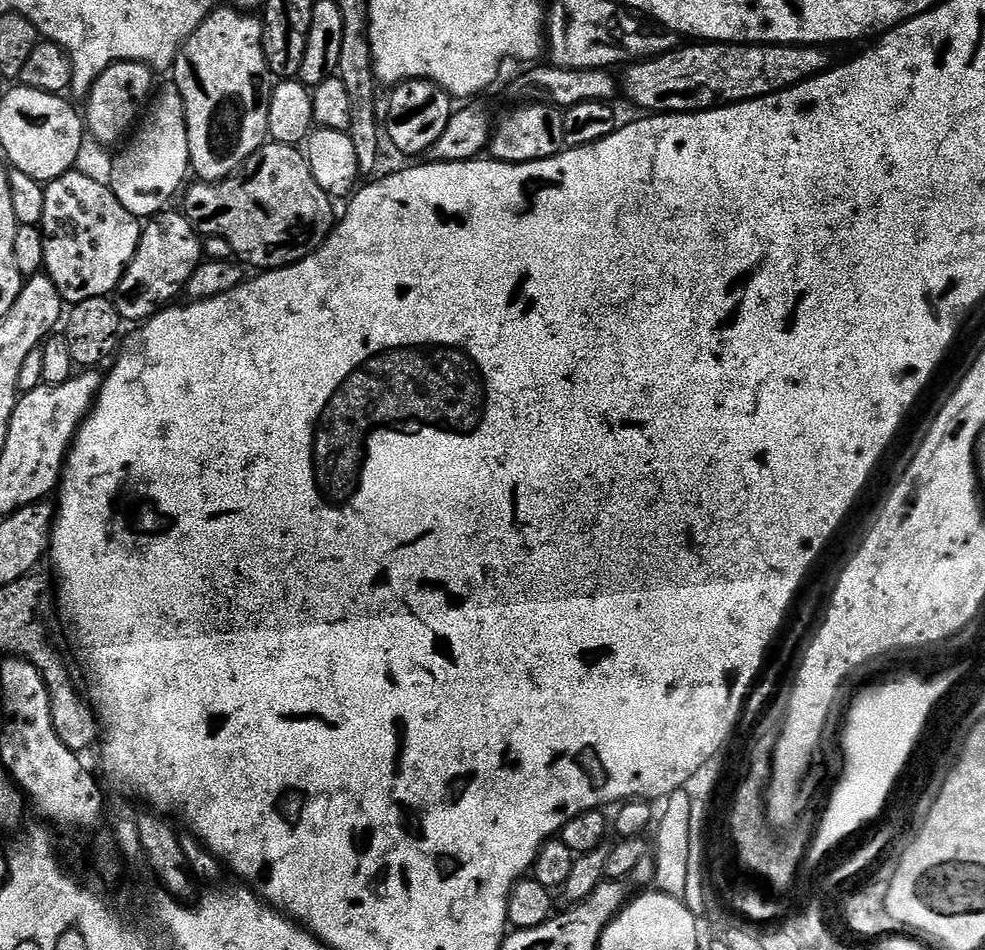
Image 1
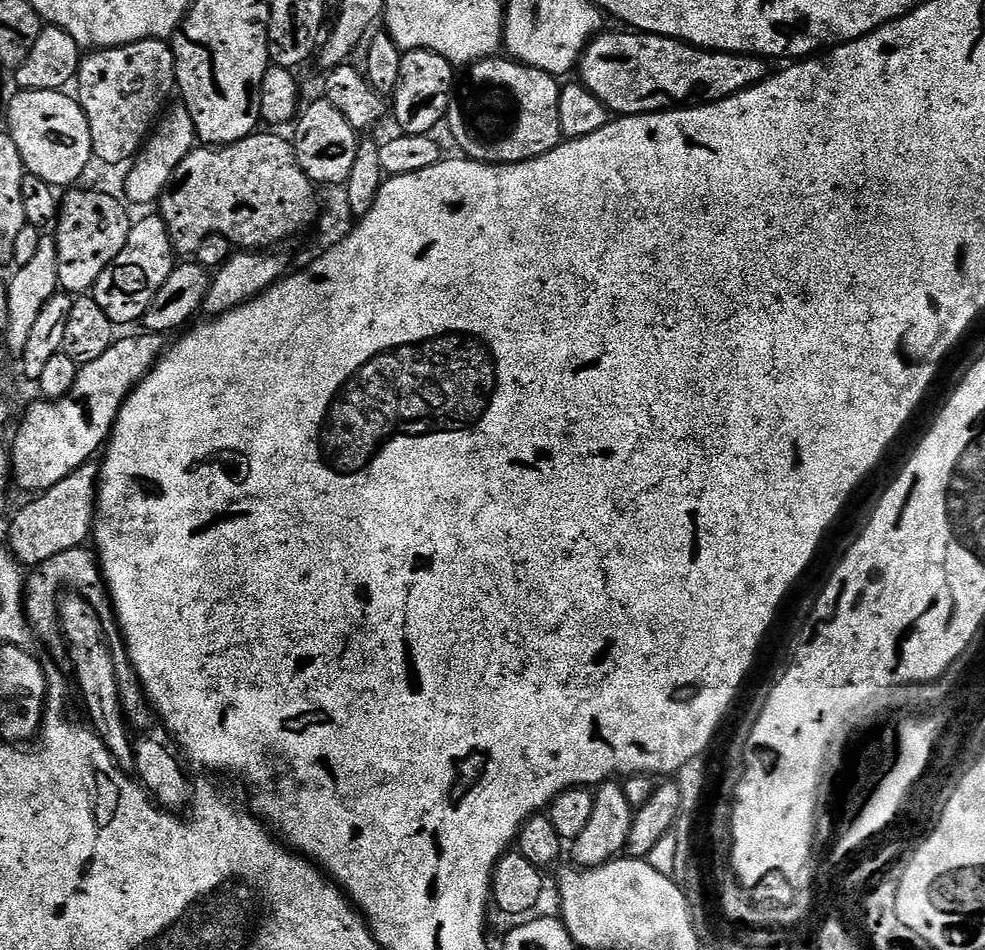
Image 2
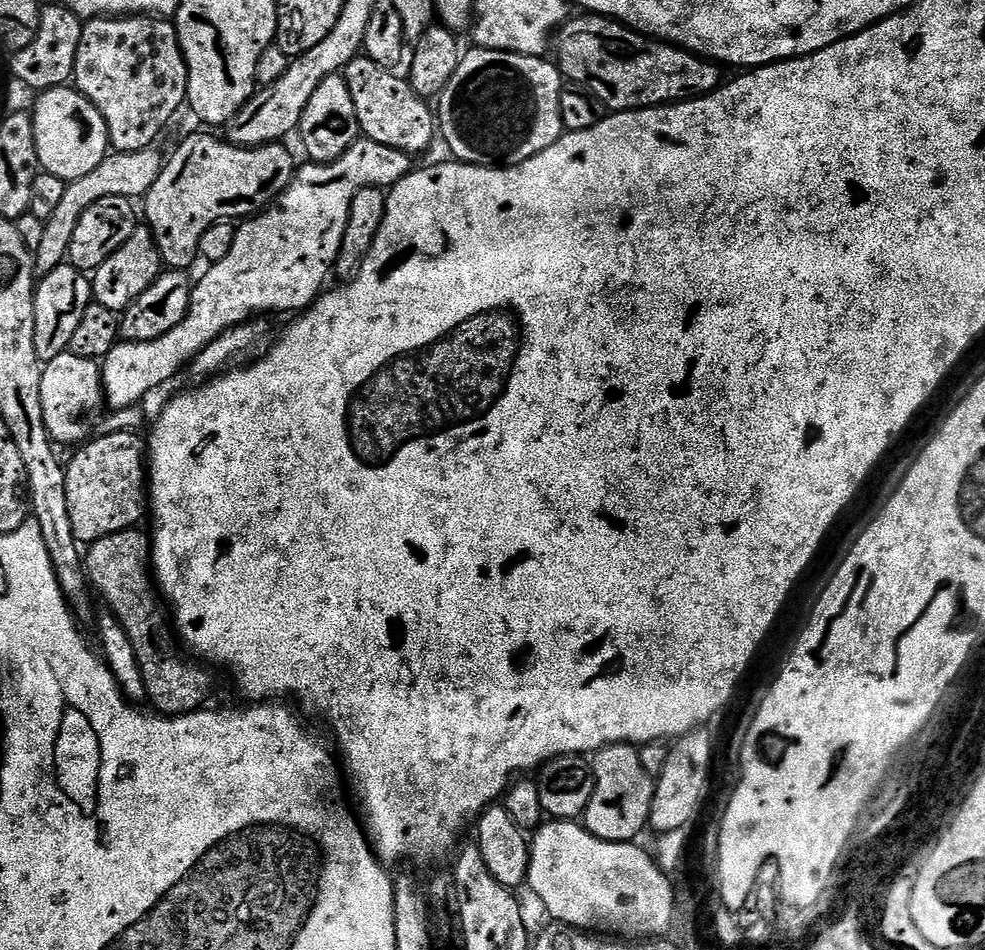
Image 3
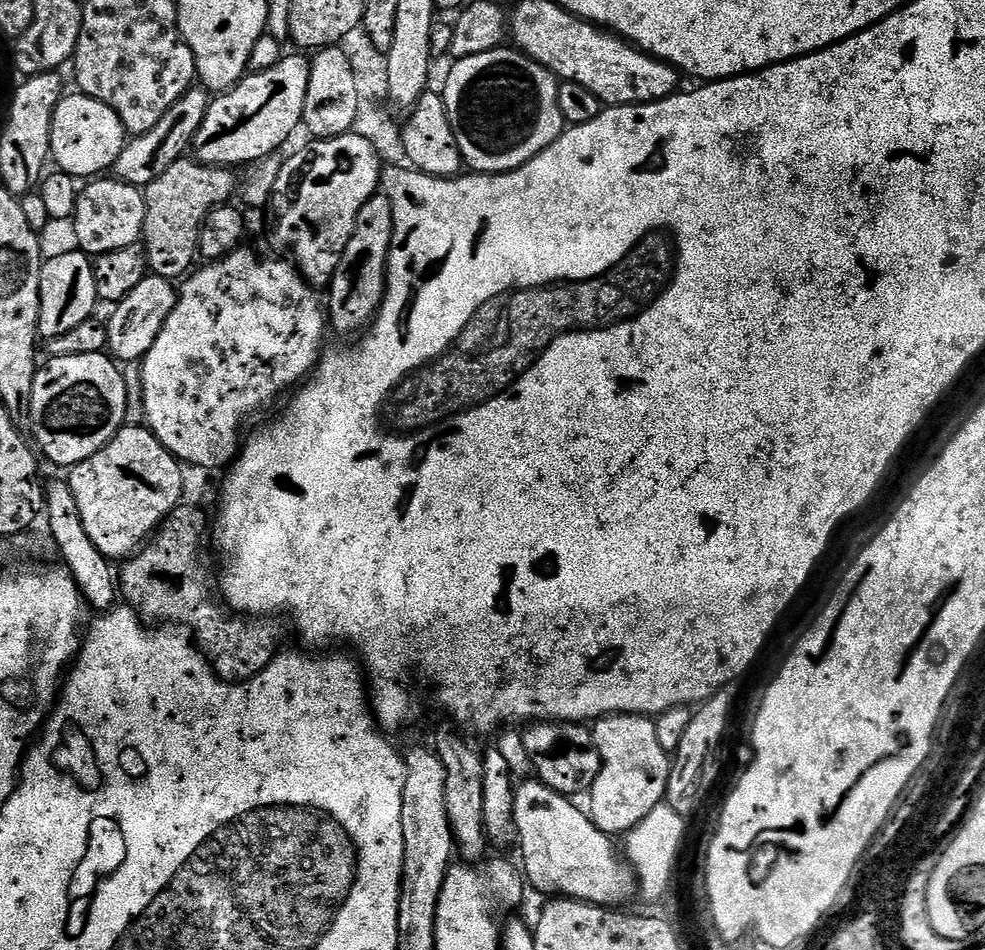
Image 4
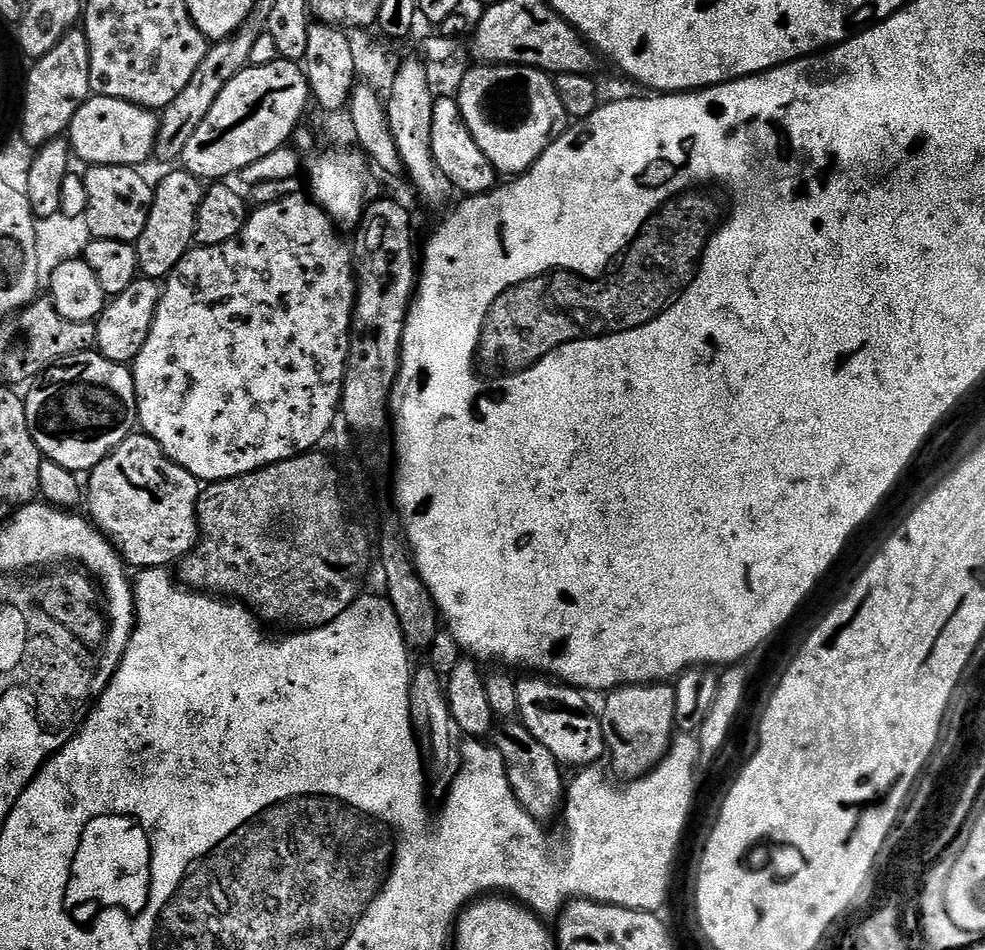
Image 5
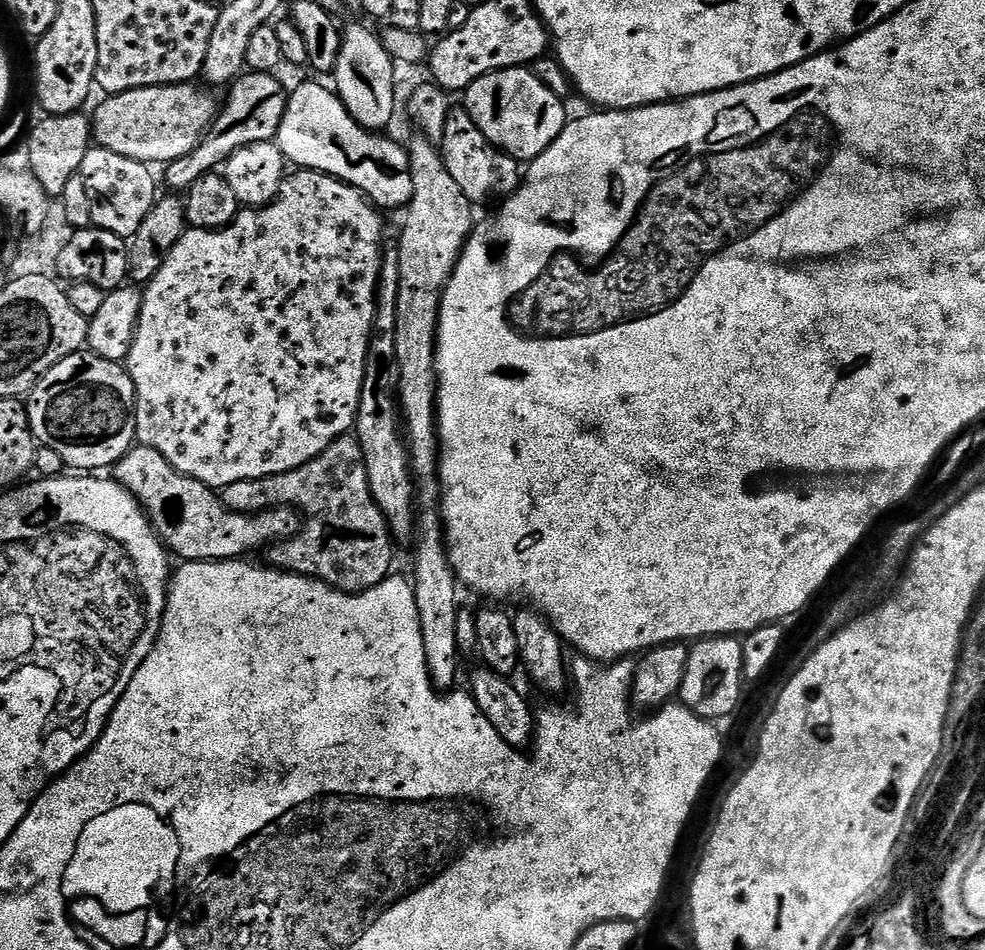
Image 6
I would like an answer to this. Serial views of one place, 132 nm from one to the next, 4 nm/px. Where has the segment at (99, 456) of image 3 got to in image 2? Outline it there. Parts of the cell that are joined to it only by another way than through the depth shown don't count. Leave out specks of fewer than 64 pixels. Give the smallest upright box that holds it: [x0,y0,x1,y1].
[7,462,100,566]

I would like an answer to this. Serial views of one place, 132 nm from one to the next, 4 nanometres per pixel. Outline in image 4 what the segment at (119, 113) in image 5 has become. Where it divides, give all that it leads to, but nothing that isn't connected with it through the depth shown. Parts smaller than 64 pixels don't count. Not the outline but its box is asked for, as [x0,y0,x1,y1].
[52,94,126,178]

